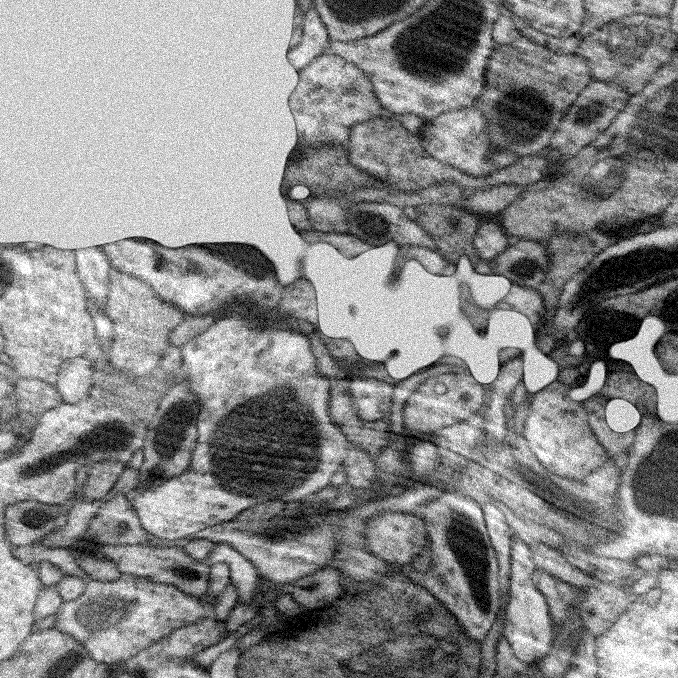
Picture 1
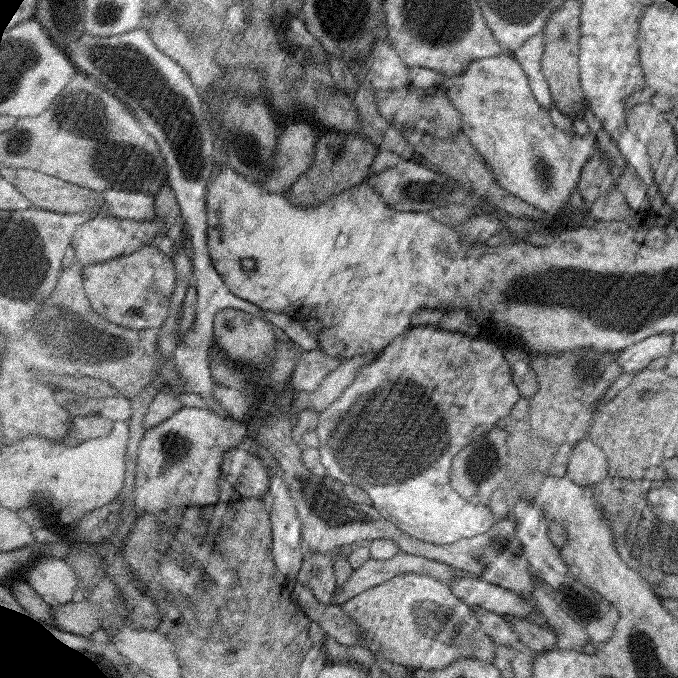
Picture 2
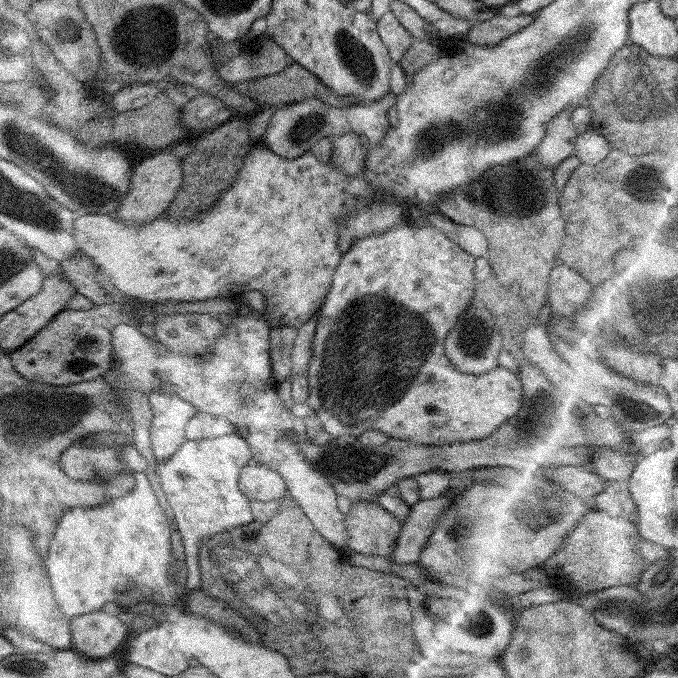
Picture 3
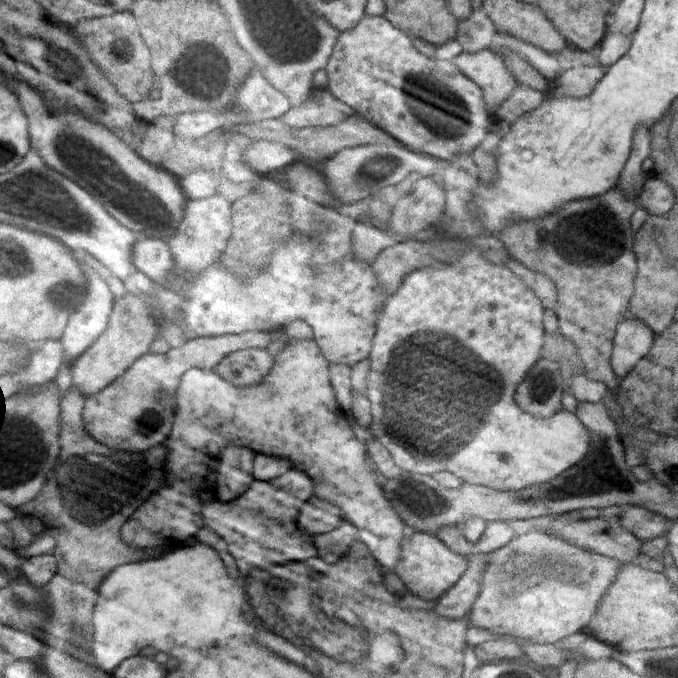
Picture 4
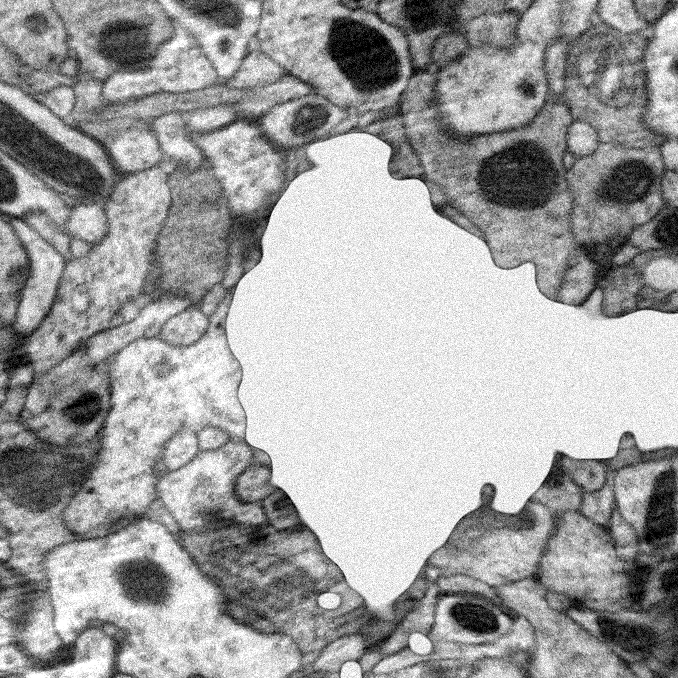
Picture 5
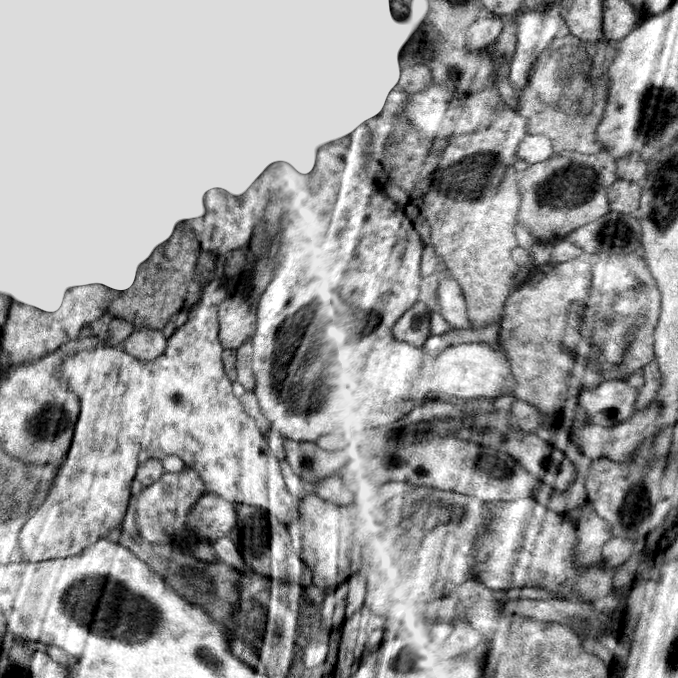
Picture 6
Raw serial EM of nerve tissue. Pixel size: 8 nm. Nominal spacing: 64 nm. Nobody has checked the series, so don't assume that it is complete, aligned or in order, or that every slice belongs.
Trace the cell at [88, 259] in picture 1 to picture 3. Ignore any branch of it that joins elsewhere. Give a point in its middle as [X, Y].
[558, 146]

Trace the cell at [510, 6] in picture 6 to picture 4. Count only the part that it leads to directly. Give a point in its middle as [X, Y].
[628, 11]

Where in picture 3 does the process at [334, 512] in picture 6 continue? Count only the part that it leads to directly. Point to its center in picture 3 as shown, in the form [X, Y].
[371, 531]

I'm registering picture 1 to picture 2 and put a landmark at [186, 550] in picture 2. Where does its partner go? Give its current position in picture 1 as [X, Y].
[438, 647]

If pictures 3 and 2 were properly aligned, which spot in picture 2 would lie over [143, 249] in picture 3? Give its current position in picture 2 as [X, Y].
[249, 232]

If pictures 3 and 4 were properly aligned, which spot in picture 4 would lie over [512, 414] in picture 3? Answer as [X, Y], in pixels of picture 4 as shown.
[573, 461]

